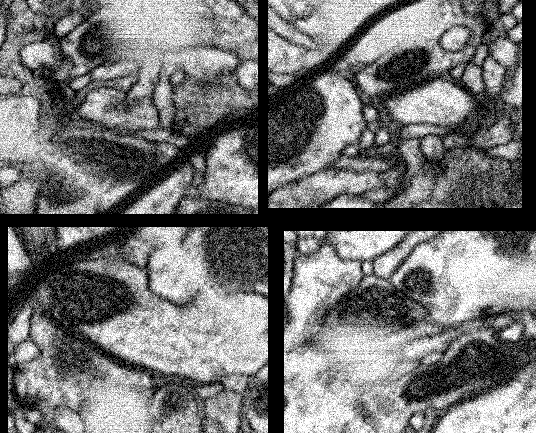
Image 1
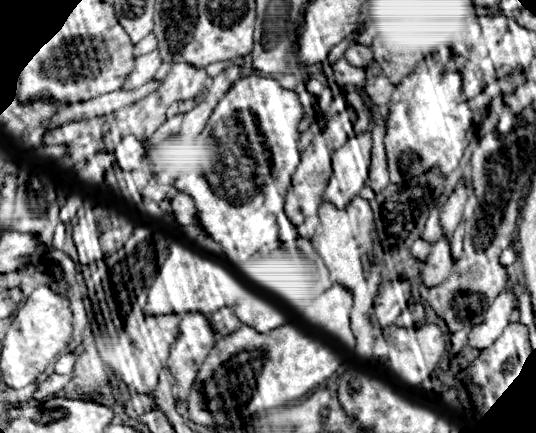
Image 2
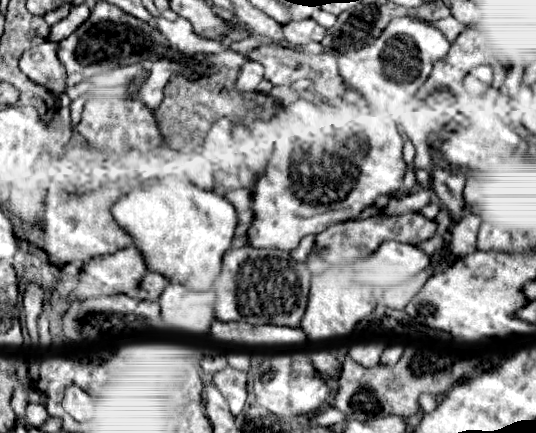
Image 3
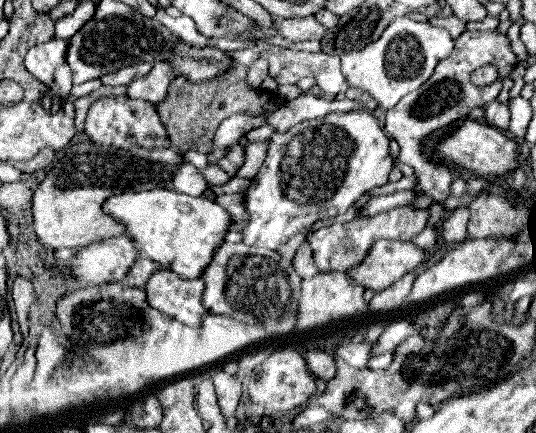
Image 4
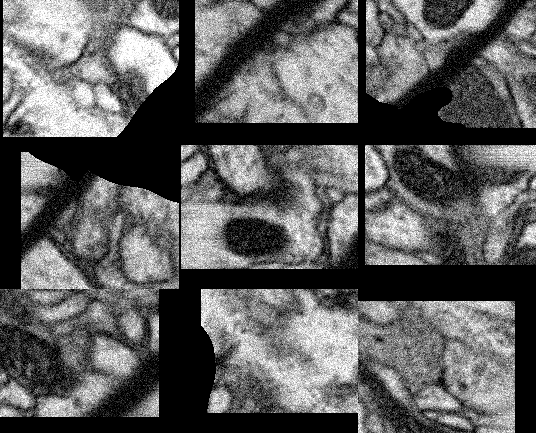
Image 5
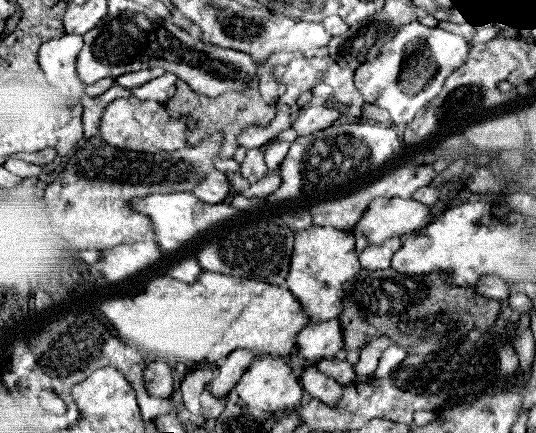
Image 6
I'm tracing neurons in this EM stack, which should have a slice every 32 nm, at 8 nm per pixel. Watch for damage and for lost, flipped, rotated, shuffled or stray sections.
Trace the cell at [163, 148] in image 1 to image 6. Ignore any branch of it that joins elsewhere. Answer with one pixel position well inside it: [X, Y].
[215, 189]

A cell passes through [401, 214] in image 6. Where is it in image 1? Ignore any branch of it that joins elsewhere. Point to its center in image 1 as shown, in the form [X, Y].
[374, 235]

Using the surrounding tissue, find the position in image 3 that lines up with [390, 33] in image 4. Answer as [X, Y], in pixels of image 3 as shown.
[385, 33]

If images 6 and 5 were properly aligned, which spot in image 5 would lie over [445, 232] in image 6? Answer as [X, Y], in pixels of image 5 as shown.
[338, 367]

